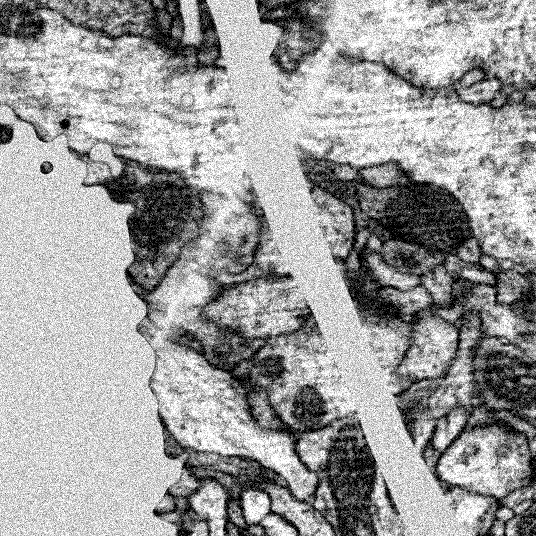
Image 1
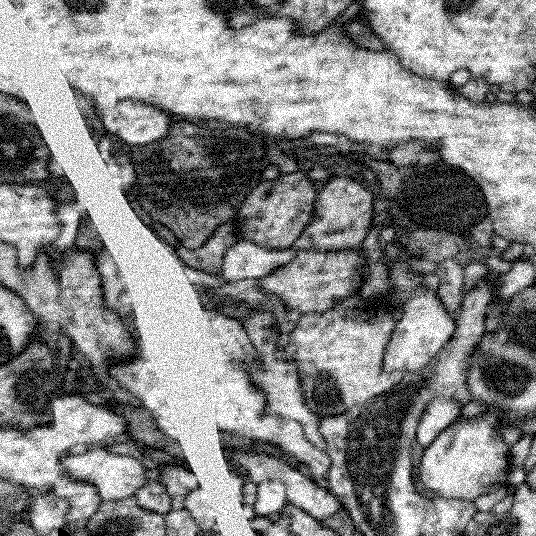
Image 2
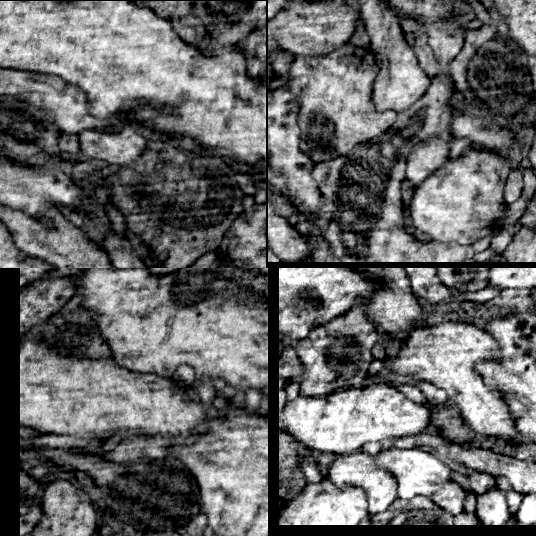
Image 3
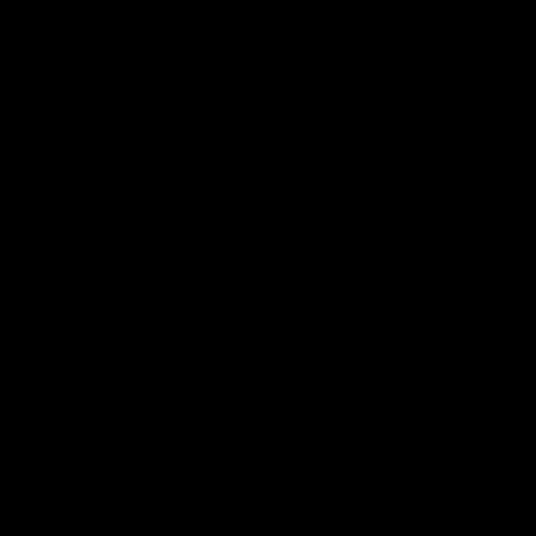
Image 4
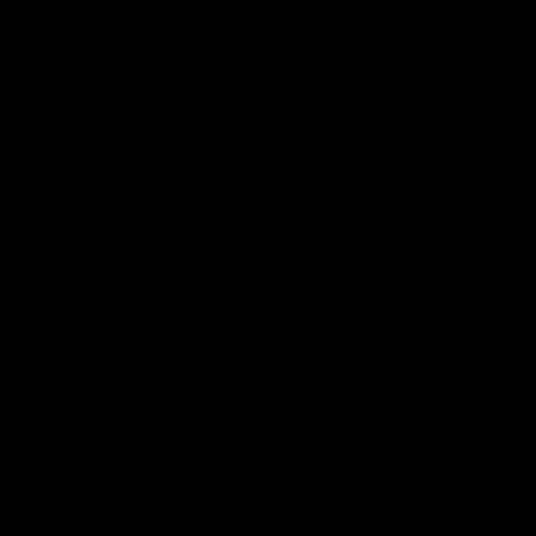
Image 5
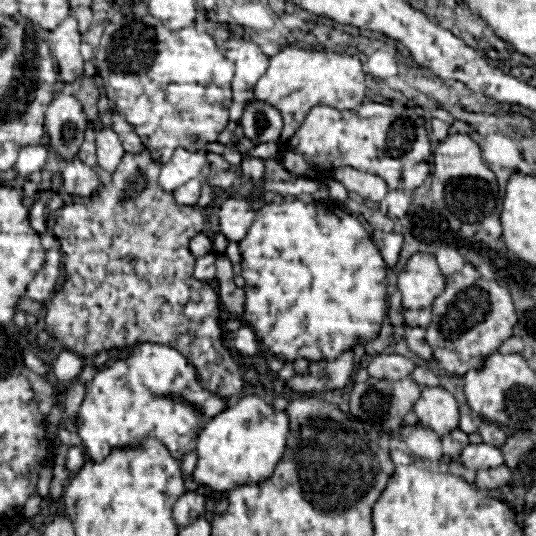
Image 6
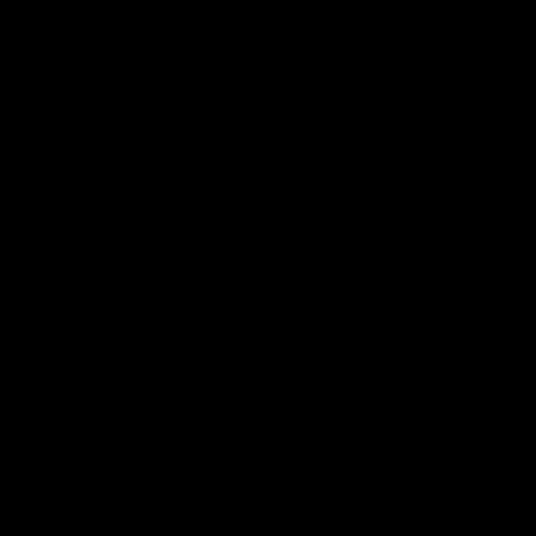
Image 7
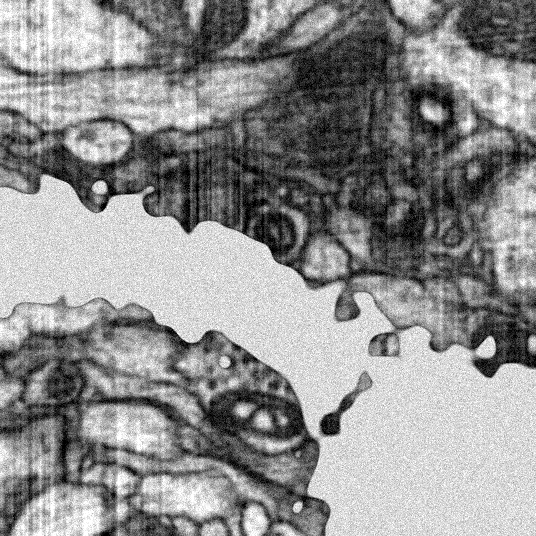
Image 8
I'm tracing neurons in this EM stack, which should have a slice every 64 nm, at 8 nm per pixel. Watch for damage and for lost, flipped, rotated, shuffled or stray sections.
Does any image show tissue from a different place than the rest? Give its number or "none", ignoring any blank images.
6

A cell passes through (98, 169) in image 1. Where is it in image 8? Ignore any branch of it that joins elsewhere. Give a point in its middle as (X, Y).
(100, 142)

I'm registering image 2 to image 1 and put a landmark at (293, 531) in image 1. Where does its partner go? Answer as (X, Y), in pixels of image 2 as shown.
(310, 516)

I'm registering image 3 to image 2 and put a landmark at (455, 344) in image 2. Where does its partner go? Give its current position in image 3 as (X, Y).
(431, 95)

